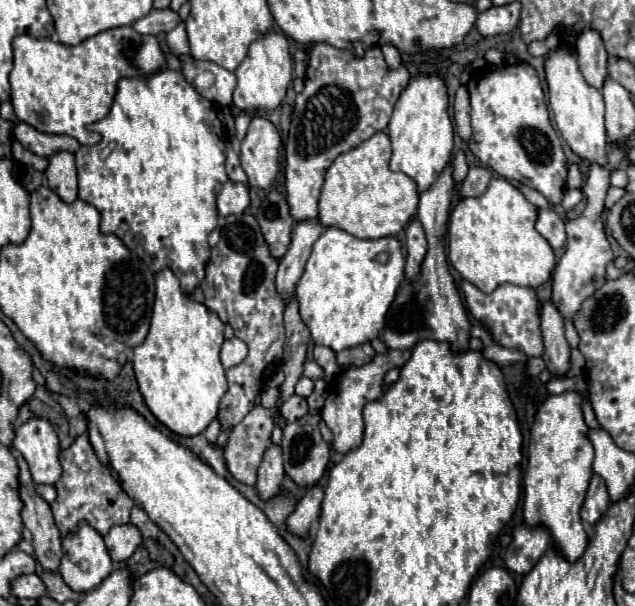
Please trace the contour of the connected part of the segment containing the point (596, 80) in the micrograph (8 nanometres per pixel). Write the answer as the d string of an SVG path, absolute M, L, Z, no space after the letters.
M586 30L578 36L576 40L576 54L578 54L578 66L584 76L584 80L600 90L602 84L606 82L606 62L608 54L604 50L602 38L596 30Z

